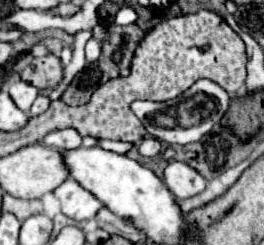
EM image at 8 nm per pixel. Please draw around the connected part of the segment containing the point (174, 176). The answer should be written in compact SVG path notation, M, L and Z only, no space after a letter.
M170 161L164 169L164 181L168 189L180 199L192 197L206 187L206 179L184 161Z

